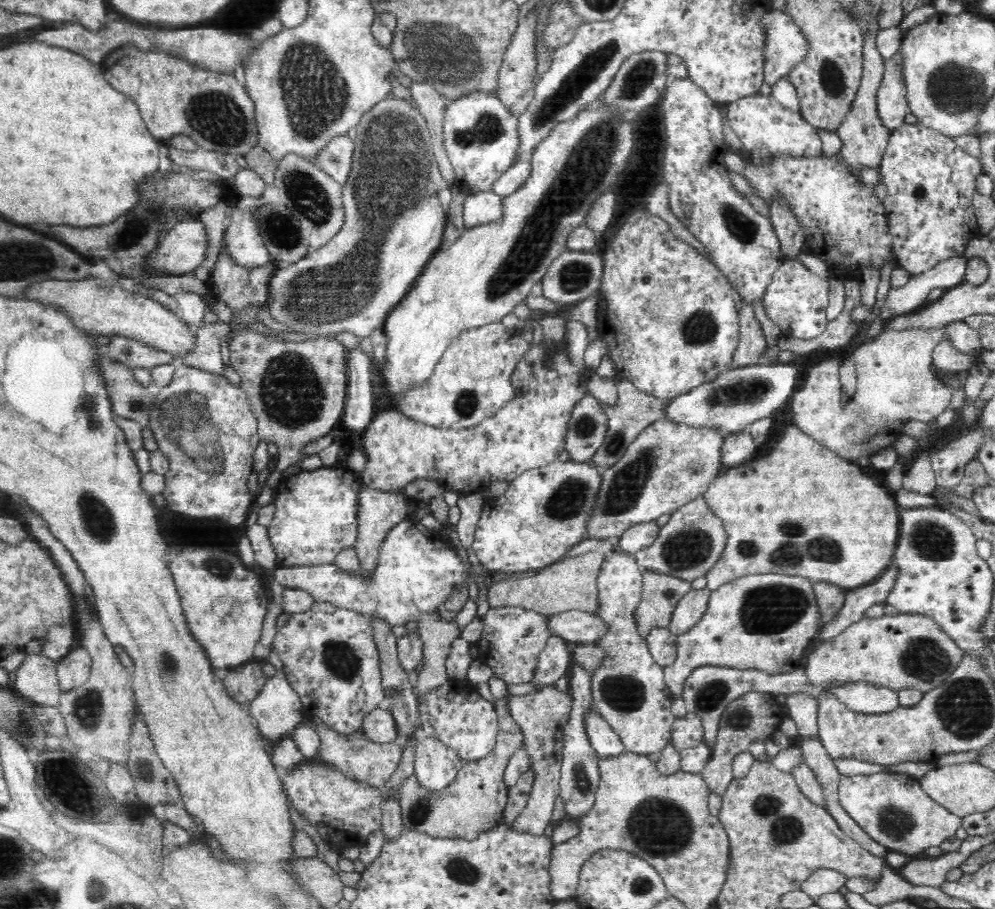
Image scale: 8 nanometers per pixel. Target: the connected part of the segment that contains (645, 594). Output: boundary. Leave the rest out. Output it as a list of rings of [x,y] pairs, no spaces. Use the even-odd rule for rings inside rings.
[[[654,571],[643,573],[643,591],[633,616],[641,638],[654,628],[668,628],[678,601],[692,589],[691,582]]]

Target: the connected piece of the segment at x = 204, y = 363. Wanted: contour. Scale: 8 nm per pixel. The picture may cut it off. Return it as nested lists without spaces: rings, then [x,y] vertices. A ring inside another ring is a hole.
[[[218,322],[204,324],[198,327],[196,334],[196,348],[184,356],[178,364],[184,364],[192,368],[199,368],[212,374],[223,374],[224,363],[220,357],[220,343],[226,340],[230,332],[230,323]]]

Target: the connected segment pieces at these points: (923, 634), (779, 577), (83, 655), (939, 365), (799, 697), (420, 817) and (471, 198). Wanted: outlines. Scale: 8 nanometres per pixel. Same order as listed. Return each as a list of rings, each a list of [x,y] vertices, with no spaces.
[[[898,612],[895,616],[884,615],[882,618],[864,617],[829,641],[817,644],[816,650],[808,657],[804,672],[808,683],[814,687],[834,683],[866,682],[896,691],[914,688],[929,693],[948,680],[963,657],[963,650],[946,631],[942,630],[938,622],[926,615]]]
[[[756,574],[736,578],[711,591],[702,618],[684,634],[675,636],[676,660],[663,668],[667,690],[676,698],[682,697],[690,673],[699,666],[726,666],[738,670],[760,670],[766,674],[786,674],[799,666],[805,650],[819,630],[820,613],[813,583],[804,577],[784,574]]]
[[[75,645],[72,650],[58,660],[57,679],[59,689],[63,692],[73,690],[88,682],[92,668],[91,656],[81,645]]]
[[[946,338],[940,340],[938,346],[934,346],[931,364],[934,374],[945,384],[948,383],[948,376],[954,376],[960,370],[970,369],[975,360],[972,356],[958,351],[949,338]]]
[[[803,692],[788,694],[786,700],[788,709],[790,709],[788,716],[796,723],[798,734],[806,738],[817,736],[819,712],[817,700]]]
[[[510,692],[496,701],[499,732],[494,750],[477,761],[467,761],[457,772],[454,782],[440,790],[420,785],[415,775],[408,776],[400,788],[400,806],[404,828],[426,833],[434,838],[475,839],[482,831],[490,830],[502,821],[508,800],[508,785],[504,782],[507,762],[513,752],[525,742],[525,734],[510,715]]]
[[[493,190],[470,194],[463,203],[463,219],[466,229],[497,222],[504,216],[505,199]]]

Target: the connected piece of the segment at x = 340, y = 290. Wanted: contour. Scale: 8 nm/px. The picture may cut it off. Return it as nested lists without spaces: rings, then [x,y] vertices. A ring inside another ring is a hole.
[[[382,98],[362,115],[354,130],[357,135],[353,164],[342,188],[343,228],[324,246],[310,249],[298,262],[276,269],[269,282],[268,314],[296,334],[310,334],[310,340],[334,340],[340,332],[366,338],[374,328],[383,328],[390,310],[400,305],[413,290],[414,282],[424,272],[430,258],[441,249],[448,222],[438,200],[438,192],[445,187],[445,182],[440,175],[428,124],[414,98]]]

